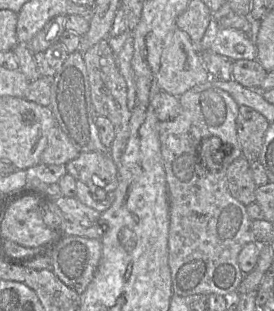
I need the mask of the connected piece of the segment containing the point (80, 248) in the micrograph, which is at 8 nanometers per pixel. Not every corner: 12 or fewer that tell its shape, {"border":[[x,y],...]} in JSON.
{"border":[[64,236],[48,256],[81,295],[95,276],[100,239]]}

